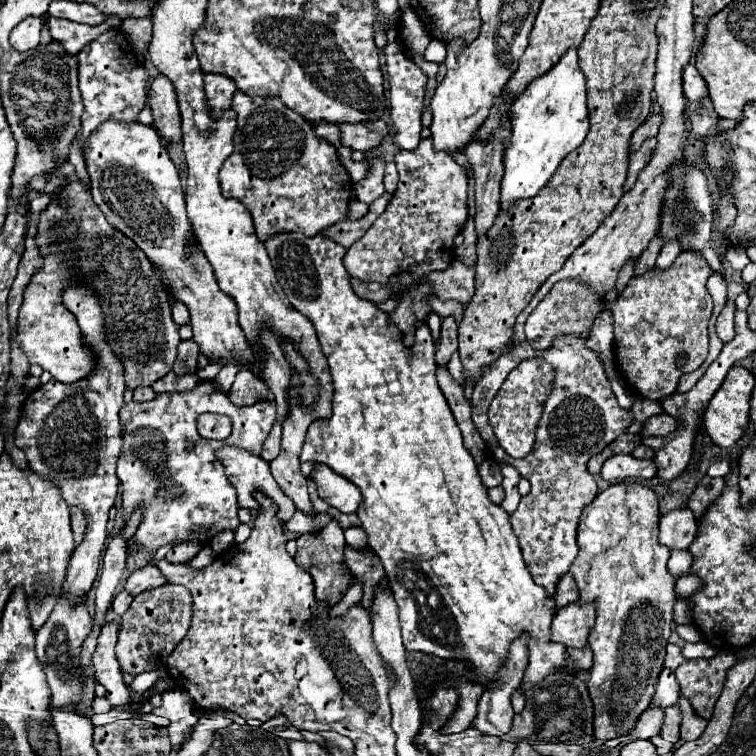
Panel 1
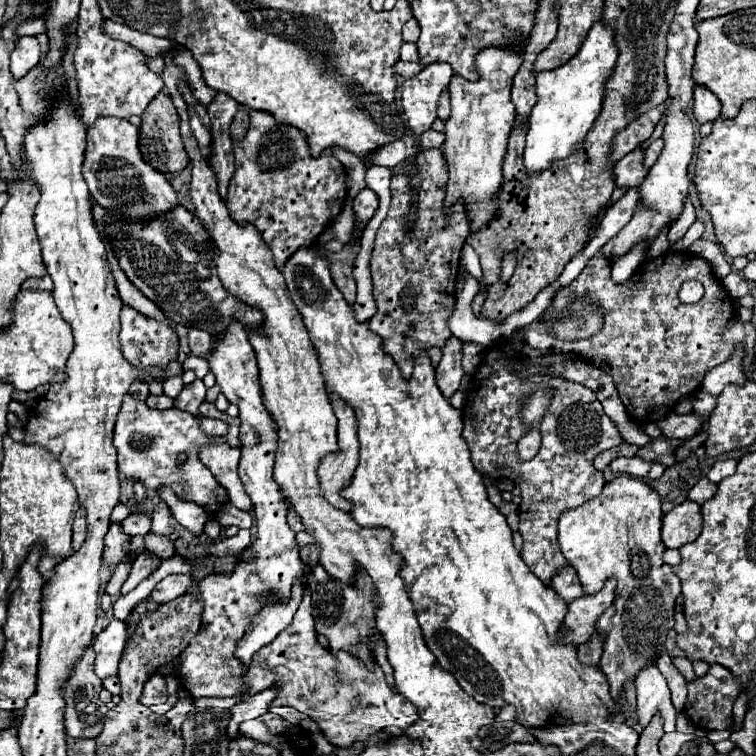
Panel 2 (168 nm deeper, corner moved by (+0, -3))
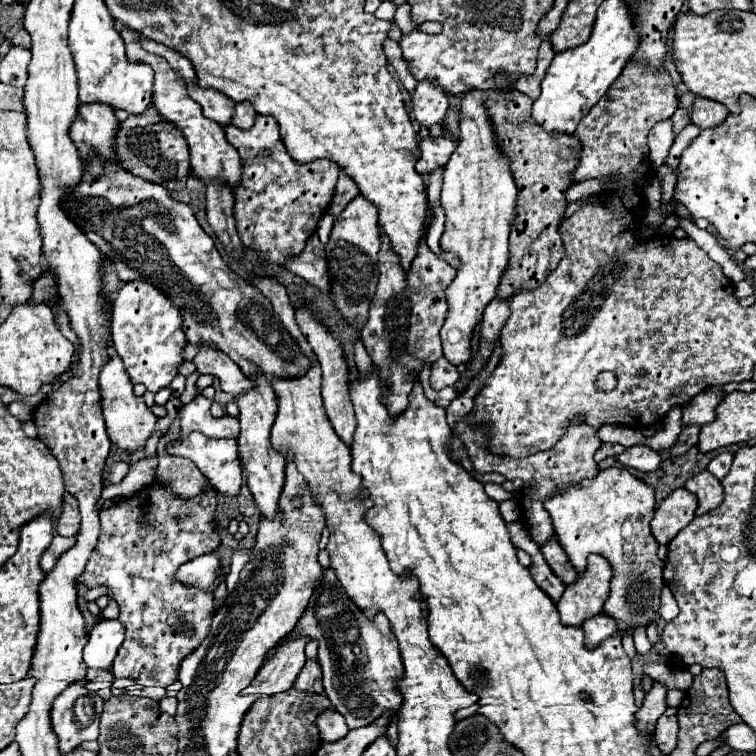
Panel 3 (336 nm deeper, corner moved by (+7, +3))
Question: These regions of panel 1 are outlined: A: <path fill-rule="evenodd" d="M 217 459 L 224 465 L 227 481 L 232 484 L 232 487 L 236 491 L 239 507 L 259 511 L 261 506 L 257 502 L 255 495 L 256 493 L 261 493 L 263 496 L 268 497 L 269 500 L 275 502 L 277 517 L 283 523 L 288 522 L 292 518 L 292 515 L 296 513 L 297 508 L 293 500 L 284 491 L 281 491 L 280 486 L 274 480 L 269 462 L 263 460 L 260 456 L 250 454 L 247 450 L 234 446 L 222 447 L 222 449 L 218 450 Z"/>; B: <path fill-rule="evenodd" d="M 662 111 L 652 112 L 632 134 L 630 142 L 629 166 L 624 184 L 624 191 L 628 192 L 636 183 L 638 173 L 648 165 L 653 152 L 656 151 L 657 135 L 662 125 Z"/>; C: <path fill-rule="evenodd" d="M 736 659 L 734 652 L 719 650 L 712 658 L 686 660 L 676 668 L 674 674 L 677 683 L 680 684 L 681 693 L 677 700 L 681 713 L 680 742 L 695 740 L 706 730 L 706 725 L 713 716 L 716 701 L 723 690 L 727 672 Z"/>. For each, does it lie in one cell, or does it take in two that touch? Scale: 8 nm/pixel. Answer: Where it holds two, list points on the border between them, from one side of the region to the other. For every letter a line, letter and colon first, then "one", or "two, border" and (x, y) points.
A: one
B: two, border (656, 137), (649, 136), (639, 147), (631, 152)
C: two, border (682, 694), (698, 715), (709, 720)

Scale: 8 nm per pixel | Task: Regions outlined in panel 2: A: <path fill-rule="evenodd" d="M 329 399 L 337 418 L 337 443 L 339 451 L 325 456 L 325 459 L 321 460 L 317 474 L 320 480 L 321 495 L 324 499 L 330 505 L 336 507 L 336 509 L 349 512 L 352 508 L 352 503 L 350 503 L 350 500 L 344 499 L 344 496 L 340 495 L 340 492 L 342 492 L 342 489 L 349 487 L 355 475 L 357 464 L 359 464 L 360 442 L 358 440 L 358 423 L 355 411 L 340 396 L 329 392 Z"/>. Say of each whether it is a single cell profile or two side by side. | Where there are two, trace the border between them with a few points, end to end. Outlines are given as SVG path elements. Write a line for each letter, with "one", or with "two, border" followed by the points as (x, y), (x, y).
A: one

